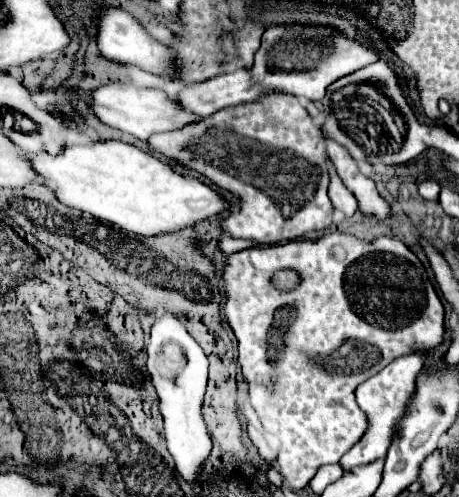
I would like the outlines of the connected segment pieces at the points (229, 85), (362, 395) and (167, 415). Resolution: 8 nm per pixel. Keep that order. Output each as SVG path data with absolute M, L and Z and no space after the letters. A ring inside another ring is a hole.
M274 25L264 31L262 45L254 55L254 63L248 71L224 73L214 79L192 83L184 87L178 95L188 109L208 117L218 109L260 101L266 93L286 93L294 97L304 97L308 101L322 101L328 85L336 79L350 75L374 61L378 61L378 53L342 37L332 27L314 27L314 25Z
M412 351L408 355L396 357L396 361L392 361L388 367L384 367L378 375L370 377L368 381L364 381L358 389L356 389L356 401L360 405L360 409L366 413L368 417L368 431L362 435L362 439L342 457L342 467L350 469L356 465L364 465L368 461L376 461L380 457L386 457L388 451L388 441L392 439L392 431L396 429L396 421L398 417L404 415L408 397L412 397L412 389L414 389L414 379L416 375L422 371L424 367L424 355L420 351Z
M166 311L156 317L146 351L148 351L148 361L146 361L148 375L160 397L160 413L164 417L168 451L174 457L180 475L186 481L196 481L200 467L212 449L212 441L202 417L208 359L200 349L200 345L186 331L184 323L172 311Z

